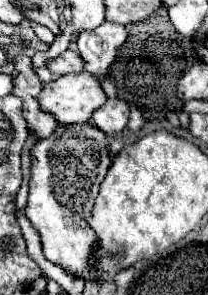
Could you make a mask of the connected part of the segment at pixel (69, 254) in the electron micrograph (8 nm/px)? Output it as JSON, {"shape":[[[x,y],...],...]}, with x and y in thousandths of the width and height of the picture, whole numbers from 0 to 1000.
{"shape":[[[284,424],[284,444],[264,444],[264,458],[245,458],[245,471],[207,471],[207,485],[168,485],[159,498],[149,498],[149,614],[139,614],[139,681],[130,681],[130,736],[139,736],[139,749],[168,763],[168,776],[188,783],[188,797],[197,797],[197,824],[207,824],[207,864],[245,885],[245,892],[264,892],[264,898],[284,898],[284,905],[303,905],[332,932],[351,932],[351,939],[389,939],[389,946],[409,946],[409,925],[457,925],[457,898],[466,898],[466,871],[457,871],[457,858],[476,851],[476,803],[457,797],[457,783],[428,769],[428,742],[438,742],[438,708],[447,708],[447,688],[457,688],[457,668],[466,668],[466,654],[476,654],[476,627],[486,627],[486,614],[495,614],[495,600],[505,600],[505,586],[514,586],[514,573],[524,573],[524,559],[534,559],[534,525],[524,525],[524,471],[514,471],[514,458],[495,451],[495,444],[476,444],[457,424]]]}

